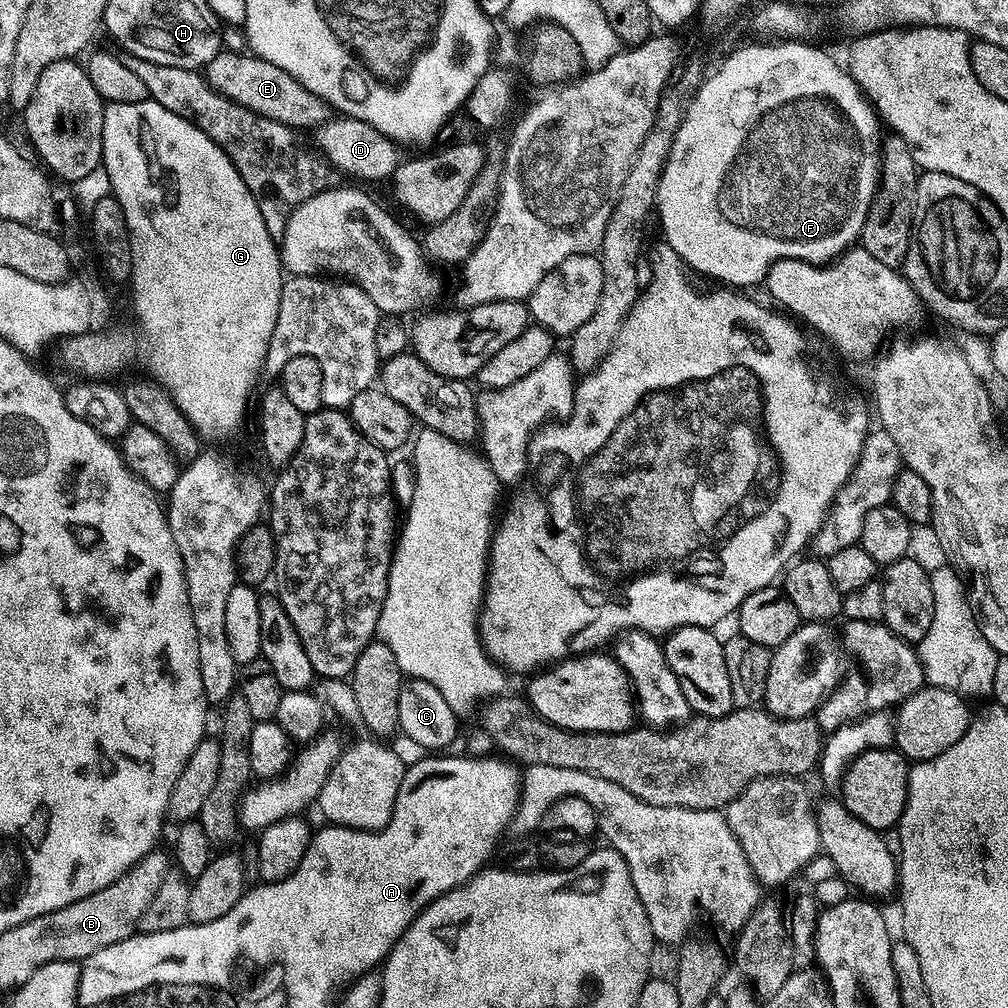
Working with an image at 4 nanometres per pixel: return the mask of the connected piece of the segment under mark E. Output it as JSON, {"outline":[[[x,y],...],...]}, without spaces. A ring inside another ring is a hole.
{"outline":[[[222,50],[206,66],[208,81],[222,95],[254,110],[255,113],[274,118],[275,121],[288,124],[300,132],[306,131],[306,128],[319,129],[333,117],[334,112],[329,103],[318,98],[286,70],[255,54],[244,54],[247,53]]]}

